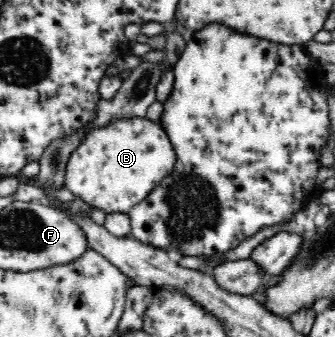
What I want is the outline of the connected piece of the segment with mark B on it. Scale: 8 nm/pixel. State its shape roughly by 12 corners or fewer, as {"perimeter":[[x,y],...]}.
{"perimeter":[[140,116],[93,128],[65,187],[127,214],[173,170],[172,141]]}

